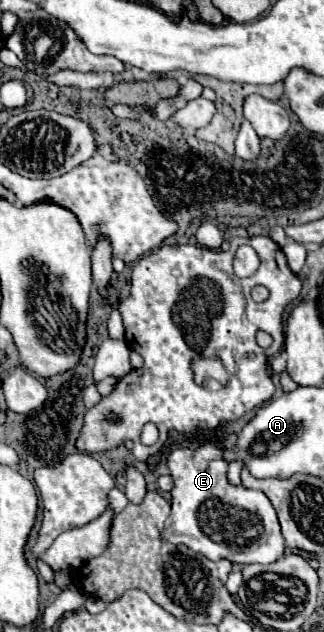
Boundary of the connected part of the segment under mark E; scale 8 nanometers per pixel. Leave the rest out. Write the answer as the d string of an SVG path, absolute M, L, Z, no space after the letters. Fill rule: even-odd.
M206 443L200 449L174 449L168 457L168 469L174 477L174 489L172 489L172 513L166 519L166 527L162 531L162 541L186 545L188 549L202 553L210 561L228 559L232 563L248 565L248 563L270 563L280 559L286 553L286 543L280 533L276 511L272 509L270 499L262 491L244 489L242 485L234 487L226 479L228 465L222 459L220 447Z

